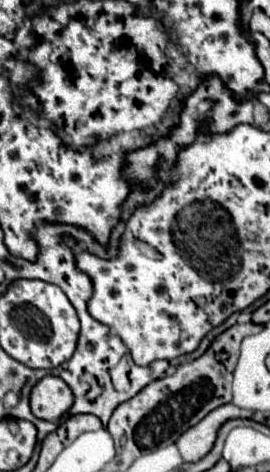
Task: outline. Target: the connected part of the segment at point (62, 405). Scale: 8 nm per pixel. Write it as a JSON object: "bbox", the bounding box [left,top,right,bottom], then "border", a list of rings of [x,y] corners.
{"bbox":[31,376,73,422],"border":[[[45,376],[31,392],[31,412],[49,422],[63,418],[73,406],[71,388],[57,376]]]}

